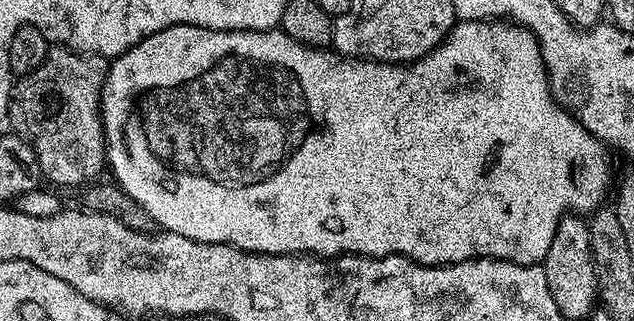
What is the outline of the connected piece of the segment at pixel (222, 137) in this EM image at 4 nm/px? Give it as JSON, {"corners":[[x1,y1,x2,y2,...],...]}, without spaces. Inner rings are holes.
{"corners":[[495,19,495,20,493,20,493,21,458,21,458,22,457,22,457,23,455,23,455,24,454,24,454,25,453,25,453,27,451,27,451,28,450,28,450,34,449,34,449,35,447,35,447,37,446,37,446,38,444,38,444,39,443,39,443,41,441,41,441,43,439,43,439,44,438,44,438,45,437,45,437,47,436,47,436,48,434,48,434,49,433,49,433,51,431,51,431,53,429,53,429,54,428,54,428,55,424,55,424,56,423,56,423,57,421,57,421,58,420,58,420,59,416,59,416,60,415,60,415,61,407,61,407,62,405,62,405,63,403,63,403,64,401,64,401,65,389,65,389,63,388,63,388,62,386,62,386,61,362,61,362,60,361,60,361,59,360,59,360,58,358,58,358,57,344,57,344,56,342,56,342,54,340,54,340,53,335,53,335,52,334,52,334,50,333,50,333,48,330,48,330,47,327,47,327,48,325,48,325,49,313,49,313,48,312,48,312,47,308,47,308,46,307,46,307,45,305,45,305,44,304,44,304,43,296,43,296,42,295,42,295,41,294,41,294,40,292,40,292,38,290,38,290,37,289,37,289,36,288,36,288,35,287,35,287,34,286,34,286,33,284,33,284,32,282,32,282,30,281,30,281,28,277,28,277,29,205,29,205,28,204,28,204,27,196,27,196,26,195,26,195,25,173,25,173,26,172,26,172,27,168,27,168,28,167,28,167,29,165,29,165,30,164,30,164,31,156,31,156,32,155,32,155,33,153,33,153,34,152,34,152,35,148,35,148,36,147,36,147,37,146,37,146,38,145,38,145,39,143,39,143,40,142,40,142,41,141,41,141,42,140,42,140,43,136,43,136,44,135,44,135,45,134,45,134,46,132,46,132,48,130,48,130,49,129,49,129,50,128,50,128,51,124,51,124,52,123,52,123,53,121,53,121,54,120,54,120,56,119,56,119,57,116,57,116,58,113,58,113,60,111,60,111,61,110,61,110,62,109,62,109,65,108,65,108,68,107,68,107,70,106,70,106,75,105,75,105,77,103,77,103,78,102,78,102,104,101,104,101,106,100,106,100,112,101,112,101,115,102,115,102,134,103,134,103,135,104,135,104,139,105,139,105,140,106,140,106,165,107,165,107,166,108,166,108,169,111,169,111,171,112,171,112,172,114,172,114,174,112,174,112,177,113,177,113,180,114,180,114,181,115,181,115,182,116,182,116,184,117,184,117,185,119,185,119,187,121,187,121,188,122,188,122,189,123,189,123,190,124,190,124,191,125,191,125,193,127,193,127,194,128,194,128,195,132,195,132,199,136,199,136,203,140,203,140,204,141,204,141,205,142,205,142,206,143,206,143,207,144,207,144,211,148,211,148,215,152,215,152,219,153,219,153,220,154,220,154,224,155,224,155,226,158,226,158,227,161,227,161,228,162,228,162,229,163,229,163,230,165,230,165,232,168,232,168,233,179,233,179,234,180,234,180,235,184,235,184,236,185,236,185,237,187,237,187,238,188,238,188,239,196,239,196,240,197,240,197,241,199,241,199,242,200,242,200,243,216,243,216,244,217,244,217,245,234,245,234,246,235,246,235,247,237,247,237,249,242,249,242,250,244,250,244,252,246,252,246,253,271,253,271,254,272,254,272,255,284,255,284,254,285,254,285,253,289,253,289,254,291,254,291,255,313,255,313,256,315,256,315,257,320,257,320,258,323,258,323,259,333,259,333,258,336,258,336,257,340,257,340,256,343,256,343,255,357,255,357,256,359,256,359,257,393,257,393,256,395,256,395,255,397,255,397,256,399,256,399,257,409,257,409,258,410,258,410,260,411,260,411,261,417,261,417,262,418,262,418,264,420,264,420,265,455,265,455,263,457,263,457,261,473,261,473,260,474,260,474,258,475,258,475,257,493,257,493,258,494,258,494,260,495,260,495,261,511,261,511,262,512,262,512,263,516,263,516,264,517,264,517,265,537,265,537,264,539,264,539,263,542,263,542,262,545,262,545,259,546,259,546,256,547,256,547,255,548,255,548,247,552,247,552,235,556,235,556,227,557,227,557,226,558,226,558,224,559,224,559,223,560,223,560,219,561,219,561,218,562,218,562,217,564,217,564,216,567,216,567,215,570,215,570,214,574,214,574,215,590,215,590,214,593,214,593,212,594,212,594,210,595,210,595,209,597,209,597,208,599,208,599,206,601,206,601,205,602,205,602,204,603,204,603,202,605,202,605,201,602,201,602,200,604,200,604,199,605,199,605,197,606,197,606,192,608,192,608,191,609,191,609,189,610,189,610,192,611,192,611,189,612,189,612,177,611,177,611,181,610,181,610,157,609,157,609,155,608,155,608,154,606,154,606,149,607,149,607,146,606,146,606,145,605,145,605,144,603,144,603,142,601,142,601,141,599,141,599,140,598,140,598,138,596,138,596,137,593,137,593,135,592,135,592,134,591,134,591,133,590,133,590,132,589,132,589,131,588,131,588,130,586,130,586,129,585,129,585,128,584,128,584,126,583,126,583,125,582,125,582,122,580,122,580,121,578,121,578,120,576,120,576,118,575,118,575,117,574,117,574,114,573,114,573,113,571,113,571,112,570,112,570,110,568,110,568,109,564,109,564,108,562,108,562,106,561,106,561,105,559,105,559,104,558,104,558,102,557,102,557,101,555,101,555,100,554,100,554,96,553,96,553,95,552,95,552,94,551,94,551,93,550,93,550,84,549,84,549,83,548,83,548,75,547,75,547,74,546,74,546,68,545,68,545,67,544,67,544,59,543,59,543,58,542,58,542,56,541,56,541,55,540,55,540,47,539,47,539,46,538,46,538,40,537,40,537,39,536,39,536,38,534,38,534,33,533,33,533,31,531,31,531,30,530,30,530,29,526,29,526,28,524,28,524,26,522,26,522,25,515,25,515,24,514,24,514,22,513,22,513,21,511,21,511,20,509,20,509,19]]}

